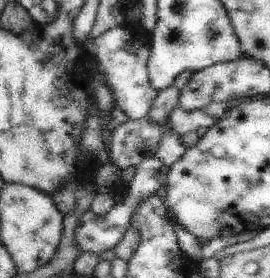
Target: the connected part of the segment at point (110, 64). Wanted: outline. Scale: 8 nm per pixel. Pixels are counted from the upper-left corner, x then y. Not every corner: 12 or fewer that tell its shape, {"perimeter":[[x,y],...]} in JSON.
{"perimeter":[[126,22],[95,39],[114,104],[143,118],[158,95],[152,32]]}

